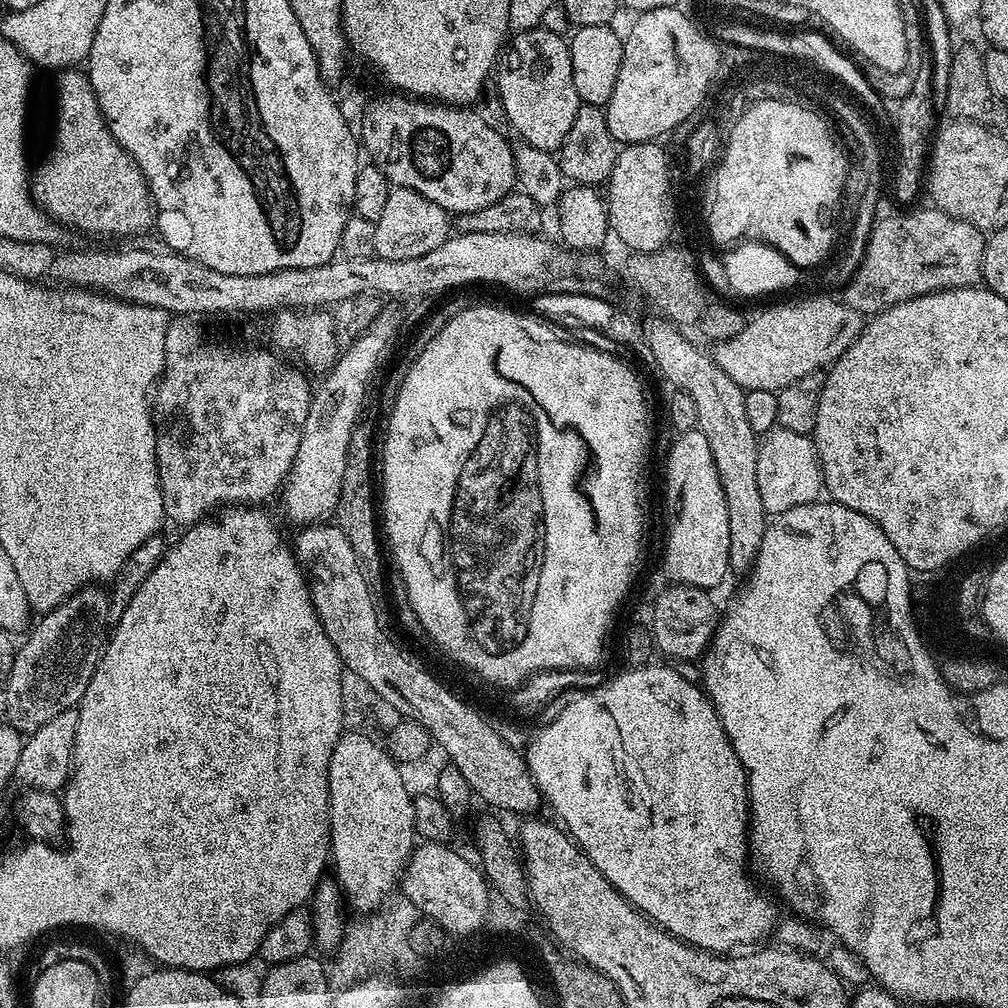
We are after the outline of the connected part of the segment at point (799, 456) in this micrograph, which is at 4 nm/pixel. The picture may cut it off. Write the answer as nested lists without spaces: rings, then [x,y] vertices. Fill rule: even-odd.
[[[777,427],[768,437],[759,441],[758,450],[758,495],[762,497],[762,506],[769,514],[779,514],[786,510],[794,510],[794,506],[806,506],[817,503],[821,499],[824,488],[824,475],[820,469],[820,459],[812,445],[811,436],[794,434],[794,430]]]

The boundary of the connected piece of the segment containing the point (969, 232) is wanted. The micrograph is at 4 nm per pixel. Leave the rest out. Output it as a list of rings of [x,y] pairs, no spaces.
[[[927,206],[920,213],[908,212],[905,216],[891,214],[881,222],[878,236],[867,239],[864,257],[856,272],[842,288],[842,303],[850,310],[858,310],[871,318],[877,312],[885,312],[903,300],[925,296],[931,292],[944,292],[947,288],[970,288],[981,279],[980,267],[984,253],[985,233],[966,222],[956,220],[935,206]]]

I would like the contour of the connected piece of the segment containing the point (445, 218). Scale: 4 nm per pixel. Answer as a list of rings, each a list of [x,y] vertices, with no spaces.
[[[392,188],[382,210],[382,218],[375,220],[375,223],[375,255],[381,260],[405,260],[430,254],[430,250],[442,246],[442,242],[450,235],[449,213],[442,206],[430,202],[430,198],[422,198],[422,194],[409,188]]]

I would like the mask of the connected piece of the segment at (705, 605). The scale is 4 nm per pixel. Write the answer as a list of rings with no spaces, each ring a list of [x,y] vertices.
[[[675,583],[666,594],[656,597],[652,608],[650,629],[655,647],[676,660],[699,661],[707,652],[716,632],[718,608],[712,601],[713,593],[689,584]]]

